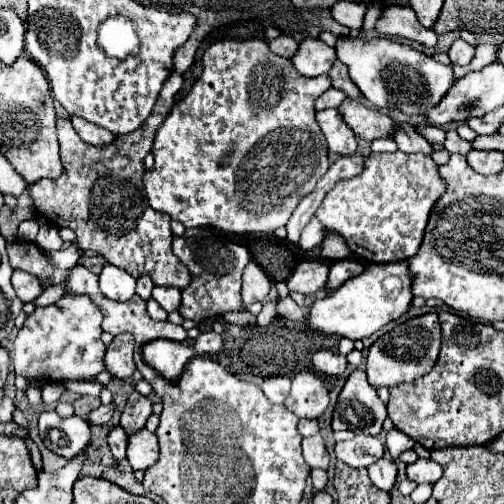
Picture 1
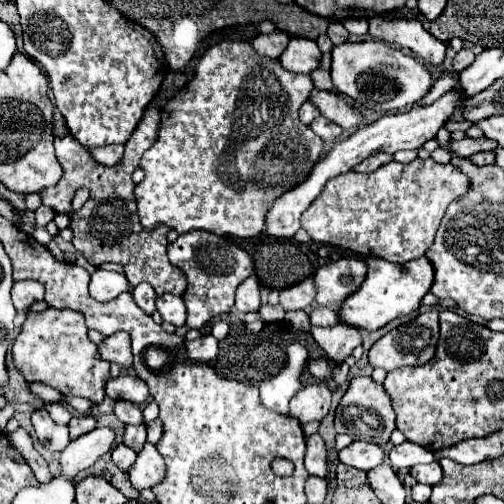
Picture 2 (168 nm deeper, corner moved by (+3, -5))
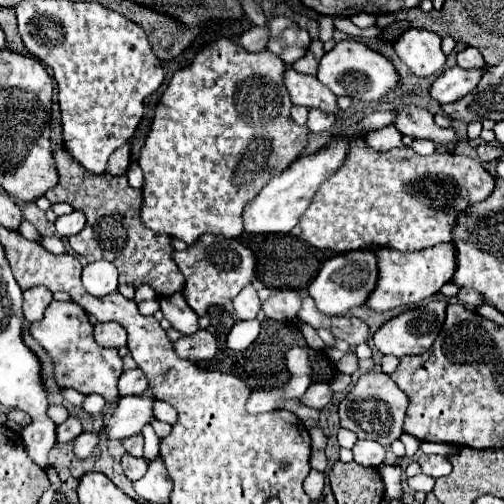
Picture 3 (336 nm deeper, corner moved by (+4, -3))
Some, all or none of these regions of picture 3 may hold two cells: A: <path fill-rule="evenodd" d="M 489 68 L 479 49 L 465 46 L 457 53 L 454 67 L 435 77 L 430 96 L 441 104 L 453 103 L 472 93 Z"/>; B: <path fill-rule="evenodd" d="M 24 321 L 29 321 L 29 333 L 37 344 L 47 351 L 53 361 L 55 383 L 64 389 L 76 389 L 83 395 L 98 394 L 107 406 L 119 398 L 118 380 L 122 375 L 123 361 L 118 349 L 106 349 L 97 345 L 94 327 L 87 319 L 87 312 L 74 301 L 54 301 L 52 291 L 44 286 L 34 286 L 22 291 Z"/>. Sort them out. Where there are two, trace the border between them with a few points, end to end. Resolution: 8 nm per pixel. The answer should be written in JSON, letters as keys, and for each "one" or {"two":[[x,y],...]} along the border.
{"A":{"two":[[455,64],[463,68],[485,65]]},"B":{"two":[[52,300],[44,309],[42,317],[31,323]]}}

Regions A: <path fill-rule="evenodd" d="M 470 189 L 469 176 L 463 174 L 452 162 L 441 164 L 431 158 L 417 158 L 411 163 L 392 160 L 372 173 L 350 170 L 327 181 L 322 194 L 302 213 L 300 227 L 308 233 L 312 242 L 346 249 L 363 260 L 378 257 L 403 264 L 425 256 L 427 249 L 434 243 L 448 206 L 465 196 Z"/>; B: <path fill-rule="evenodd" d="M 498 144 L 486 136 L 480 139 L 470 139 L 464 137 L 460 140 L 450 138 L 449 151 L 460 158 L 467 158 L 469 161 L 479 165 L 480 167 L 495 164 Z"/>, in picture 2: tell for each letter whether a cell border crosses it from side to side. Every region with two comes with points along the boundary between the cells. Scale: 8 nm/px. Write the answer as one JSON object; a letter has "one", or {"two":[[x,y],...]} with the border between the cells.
{"A":"one","B":{"two":[[494,152],[481,150],[467,158]]}}

